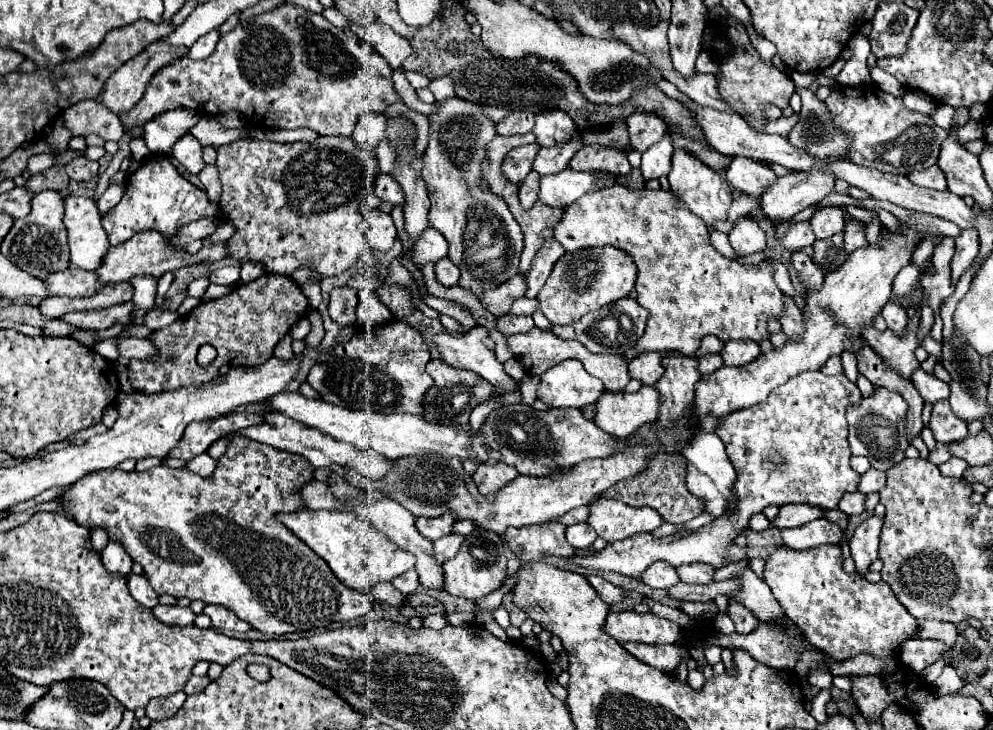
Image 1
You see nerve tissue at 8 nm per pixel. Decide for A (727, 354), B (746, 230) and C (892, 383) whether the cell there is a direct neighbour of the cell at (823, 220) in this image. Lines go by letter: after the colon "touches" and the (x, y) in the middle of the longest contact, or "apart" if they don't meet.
A: apart
B: apart
C: apart

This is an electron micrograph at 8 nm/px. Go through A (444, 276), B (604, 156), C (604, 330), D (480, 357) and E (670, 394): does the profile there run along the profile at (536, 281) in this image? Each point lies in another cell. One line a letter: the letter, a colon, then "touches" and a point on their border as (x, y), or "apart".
A: apart
B: apart
C: apart
D: apart
E: apart

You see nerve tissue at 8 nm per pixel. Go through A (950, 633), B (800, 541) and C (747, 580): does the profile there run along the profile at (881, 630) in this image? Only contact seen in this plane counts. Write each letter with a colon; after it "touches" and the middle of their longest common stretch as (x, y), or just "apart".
A: touches (919, 628)
B: touches (810, 548)
C: touches (775, 598)

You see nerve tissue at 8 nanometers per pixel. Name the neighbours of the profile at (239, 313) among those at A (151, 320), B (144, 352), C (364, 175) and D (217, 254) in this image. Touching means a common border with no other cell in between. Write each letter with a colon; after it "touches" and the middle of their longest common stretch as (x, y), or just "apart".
A: touches (167, 325)
B: touches (149, 359)
C: touches (278, 274)
D: apart

